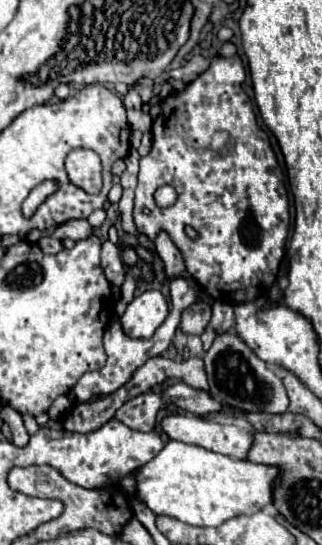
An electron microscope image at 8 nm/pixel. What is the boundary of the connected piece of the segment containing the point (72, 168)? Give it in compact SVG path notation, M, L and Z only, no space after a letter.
M79 148L71 150L65 160L65 168L69 180L83 188L85 192L99 192L101 190L101 160L93 150Z

